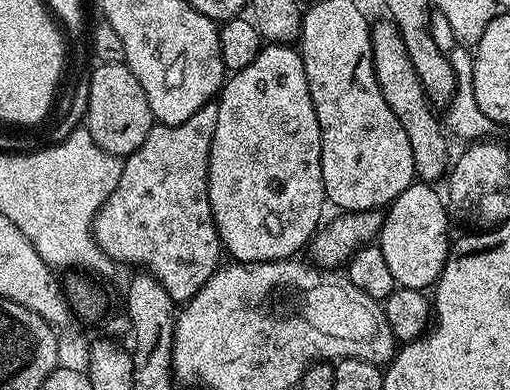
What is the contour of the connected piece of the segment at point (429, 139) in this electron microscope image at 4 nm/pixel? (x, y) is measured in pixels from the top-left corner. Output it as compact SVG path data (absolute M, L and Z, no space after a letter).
M382 17L378 24L375 22L371 26L370 48L380 93L384 93L384 101L388 101L388 109L396 113L400 125L404 125L404 133L408 133L408 141L412 145L415 176L421 182L437 184L437 179L441 180L447 174L452 163L449 143L451 140L444 130L443 120L439 116L438 119L434 116L435 108L430 98L426 96L424 85L416 73L416 65L412 65L412 57L408 57L408 49L404 49L402 35L398 32L398 26L393 19Z

